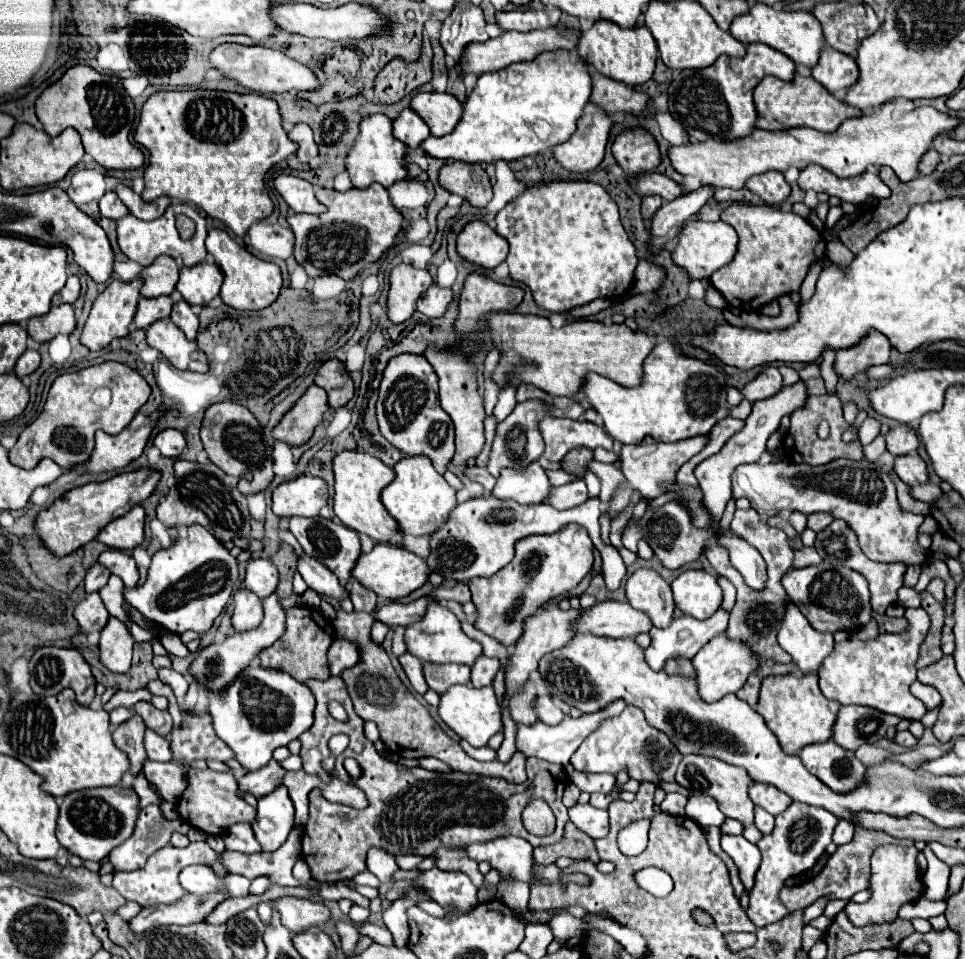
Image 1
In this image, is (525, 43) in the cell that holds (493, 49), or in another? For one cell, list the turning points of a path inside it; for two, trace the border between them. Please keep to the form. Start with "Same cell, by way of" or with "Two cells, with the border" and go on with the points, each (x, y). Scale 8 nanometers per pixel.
Same cell, by way of (510, 52)

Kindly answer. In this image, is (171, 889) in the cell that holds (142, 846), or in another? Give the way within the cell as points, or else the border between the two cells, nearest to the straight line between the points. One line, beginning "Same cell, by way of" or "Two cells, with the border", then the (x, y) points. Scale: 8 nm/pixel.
Two cells, with the border (114, 874), (120, 871), (133, 871), (145, 867), (151, 854), (168, 846), (170, 843)

